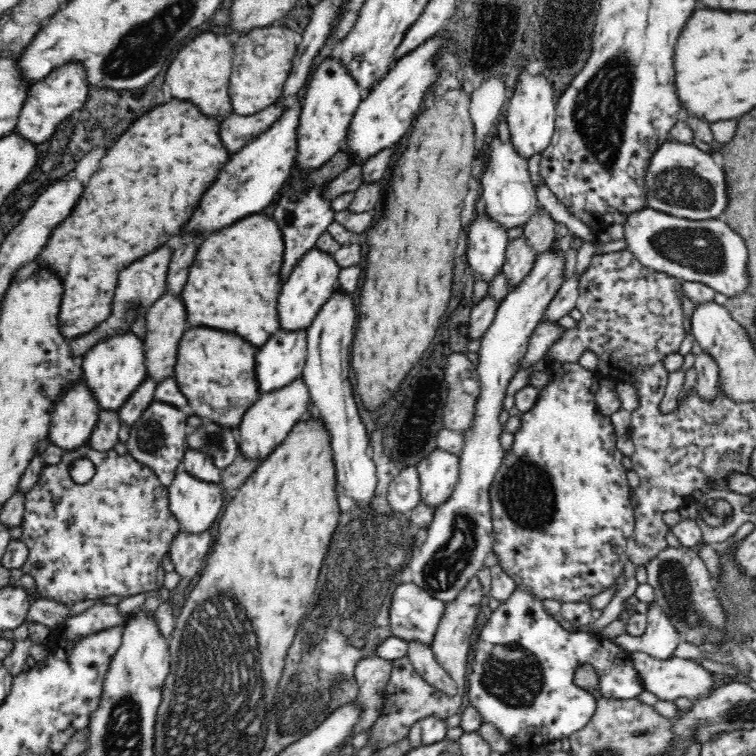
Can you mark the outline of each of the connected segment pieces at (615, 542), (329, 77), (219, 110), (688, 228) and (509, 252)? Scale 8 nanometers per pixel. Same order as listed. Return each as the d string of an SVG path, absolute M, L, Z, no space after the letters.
M551 361L546 368L546 373L548 374L547 382L539 388L534 406L519 417L520 426L513 433L514 440L511 449L504 452L502 464L494 476L494 482L490 484L490 490L488 490L490 517L492 517L494 529L491 552L498 556L498 566L508 574L516 587L529 590L537 600L554 600L560 604L587 602L592 597L614 586L617 578L623 574L625 563L628 561L627 542L635 529L635 516L630 502L631 488L628 485L628 479L626 479L627 470L622 465L624 455L616 447L617 435L614 431L614 425L612 425L610 416L604 416L599 411L595 394L590 391L590 386L598 377L597 372L584 369L579 363Z
M336 55L324 60L316 68L302 102L296 134L297 156L294 158L294 169L308 176L325 165L334 154L338 154L341 151L340 143L345 140L358 106L368 96L368 93L363 93L358 87L354 78L350 77L348 69Z
M212 32L196 36L174 56L166 70L165 84L172 89L172 97L192 102L202 113L214 117L233 111L229 98L232 52L232 42L228 42L226 36L216 36Z
M646 207L623 226L627 249L648 269L688 282L706 284L727 298L748 288L748 248L723 219L689 220Z
M524 237L518 238L507 246L502 271L508 293L512 292L530 274L536 259L534 251L526 245Z

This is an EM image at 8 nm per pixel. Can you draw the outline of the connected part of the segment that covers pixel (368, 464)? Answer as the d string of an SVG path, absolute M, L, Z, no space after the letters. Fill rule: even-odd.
M334 291L307 331L307 357L302 378L308 387L311 402L316 404L325 427L331 436L337 482L346 496L354 499L354 505L367 507L377 489L377 468L368 455L368 431L358 414L358 406L352 400L352 388L348 384L350 374L350 348L356 326L356 304L350 295Z

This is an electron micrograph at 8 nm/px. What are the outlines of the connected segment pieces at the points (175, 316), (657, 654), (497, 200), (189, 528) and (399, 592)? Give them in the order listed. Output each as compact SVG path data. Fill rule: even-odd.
M164 294L162 298L154 301L147 310L146 336L143 340L146 378L150 377L154 383L158 384L168 377L174 377L174 366L176 366L176 356L178 356L178 344L182 340L182 334L186 332L186 310L178 298L172 298L170 294Z
M654 601L648 611L648 626L643 636L621 635L613 641L626 652L640 651L654 659L666 660L674 657L674 651L680 644L680 636L666 613Z
M494 140L486 156L487 165L481 178L481 198L484 201L486 216L491 222L504 227L506 232L512 228L524 227L534 217L540 204L530 181L529 164L514 151L511 142Z
M178 468L178 474L168 487L168 509L176 517L180 531L197 535L206 532L220 516L226 495L220 484L202 482Z
M401 583L393 593L389 609L392 635L430 646L444 616L446 604L421 590L416 584Z

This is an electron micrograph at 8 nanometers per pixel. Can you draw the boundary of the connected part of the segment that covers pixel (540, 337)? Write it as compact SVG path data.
M550 321L549 323L540 323L532 333L530 340L528 342L527 351L524 356L524 361L521 363L520 368L516 370L518 372L520 369L532 368L538 360L546 359L547 352L549 348L563 335L562 332L565 330L560 327L558 323Z

